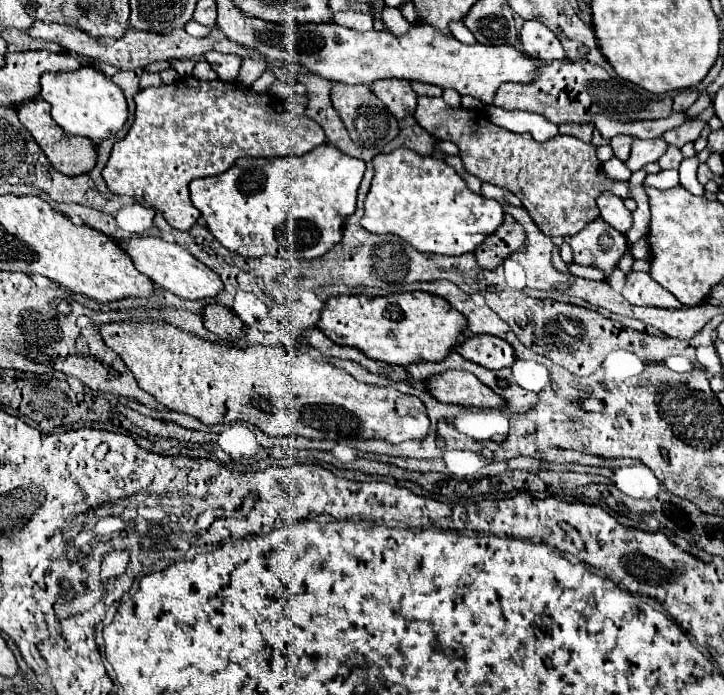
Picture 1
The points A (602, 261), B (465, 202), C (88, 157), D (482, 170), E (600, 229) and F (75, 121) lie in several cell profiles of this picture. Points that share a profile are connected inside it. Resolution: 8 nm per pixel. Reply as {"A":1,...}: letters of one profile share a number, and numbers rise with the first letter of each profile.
{"A":1,"B":2,"C":3,"D":4,"E":1,"F":5}

